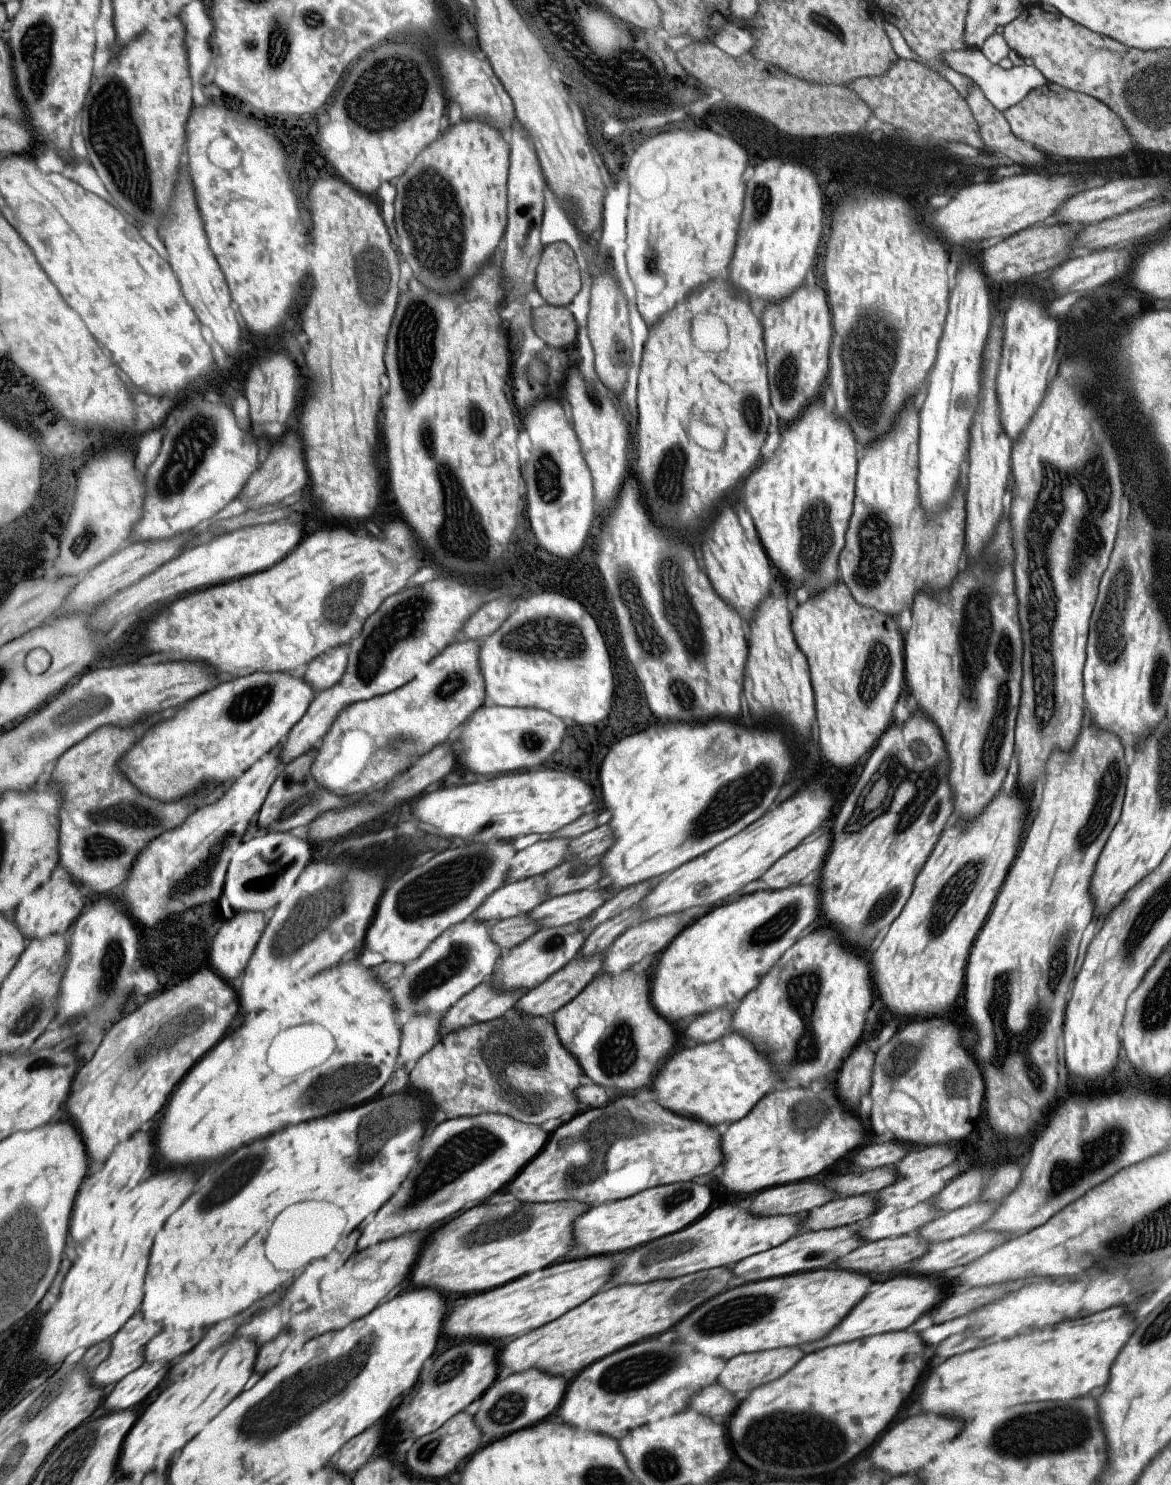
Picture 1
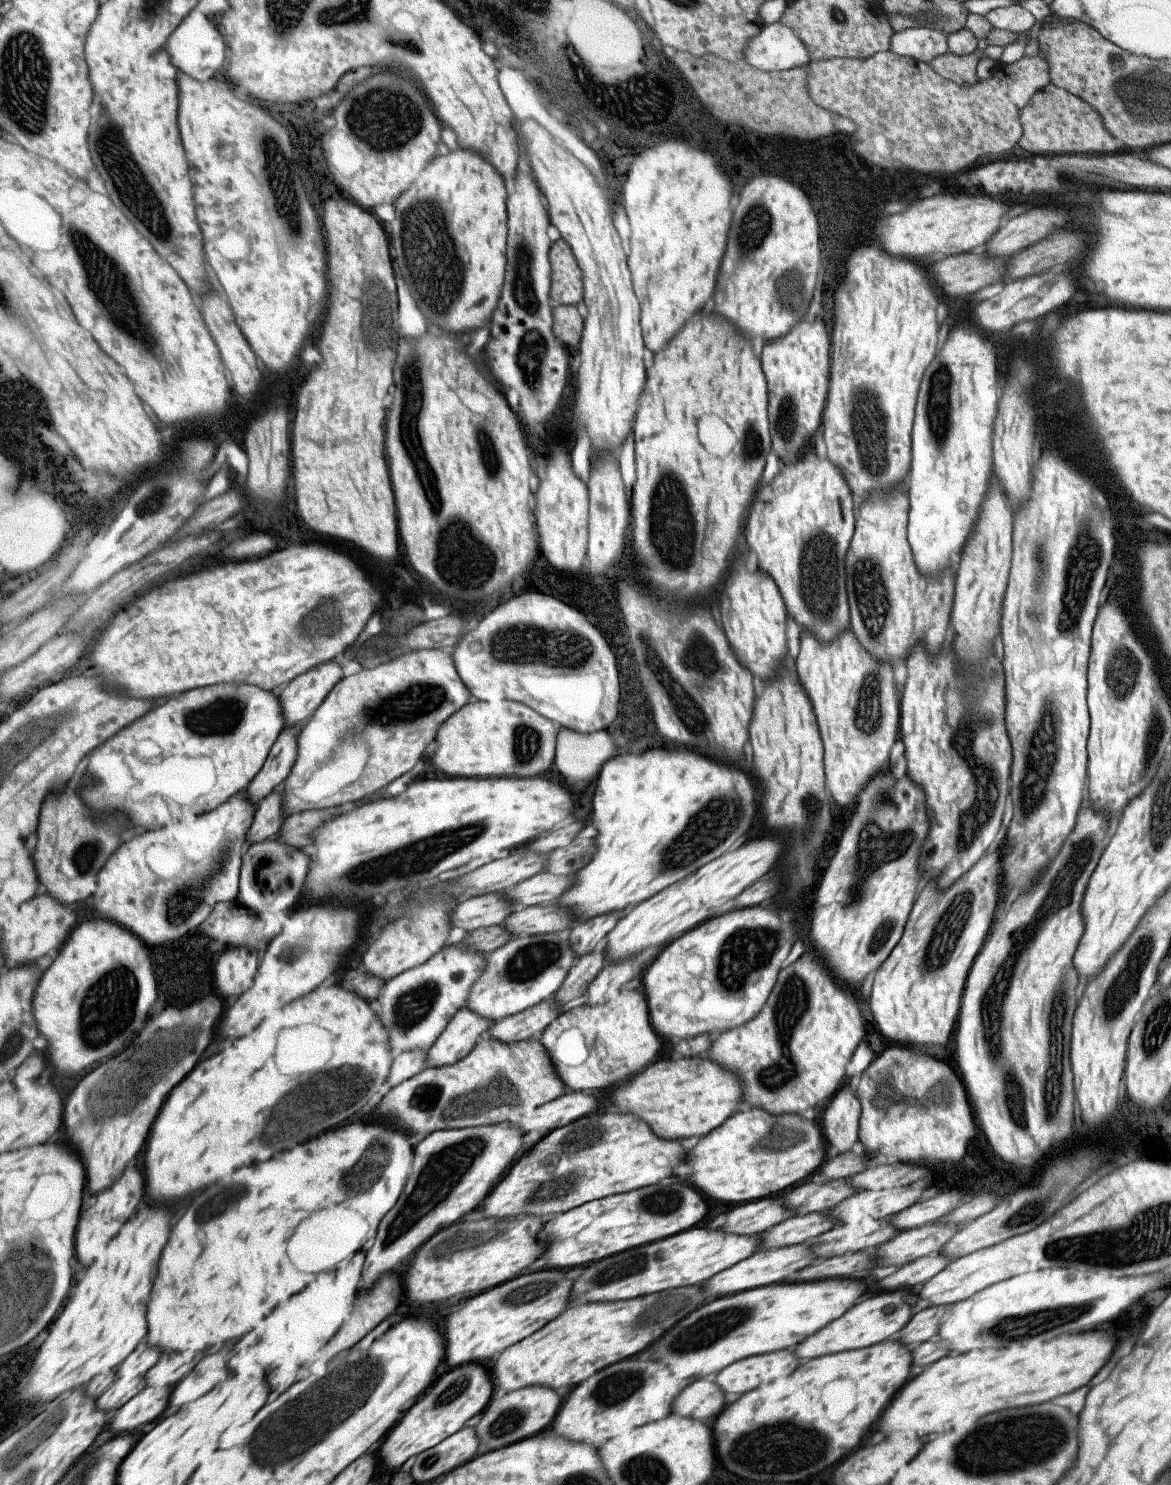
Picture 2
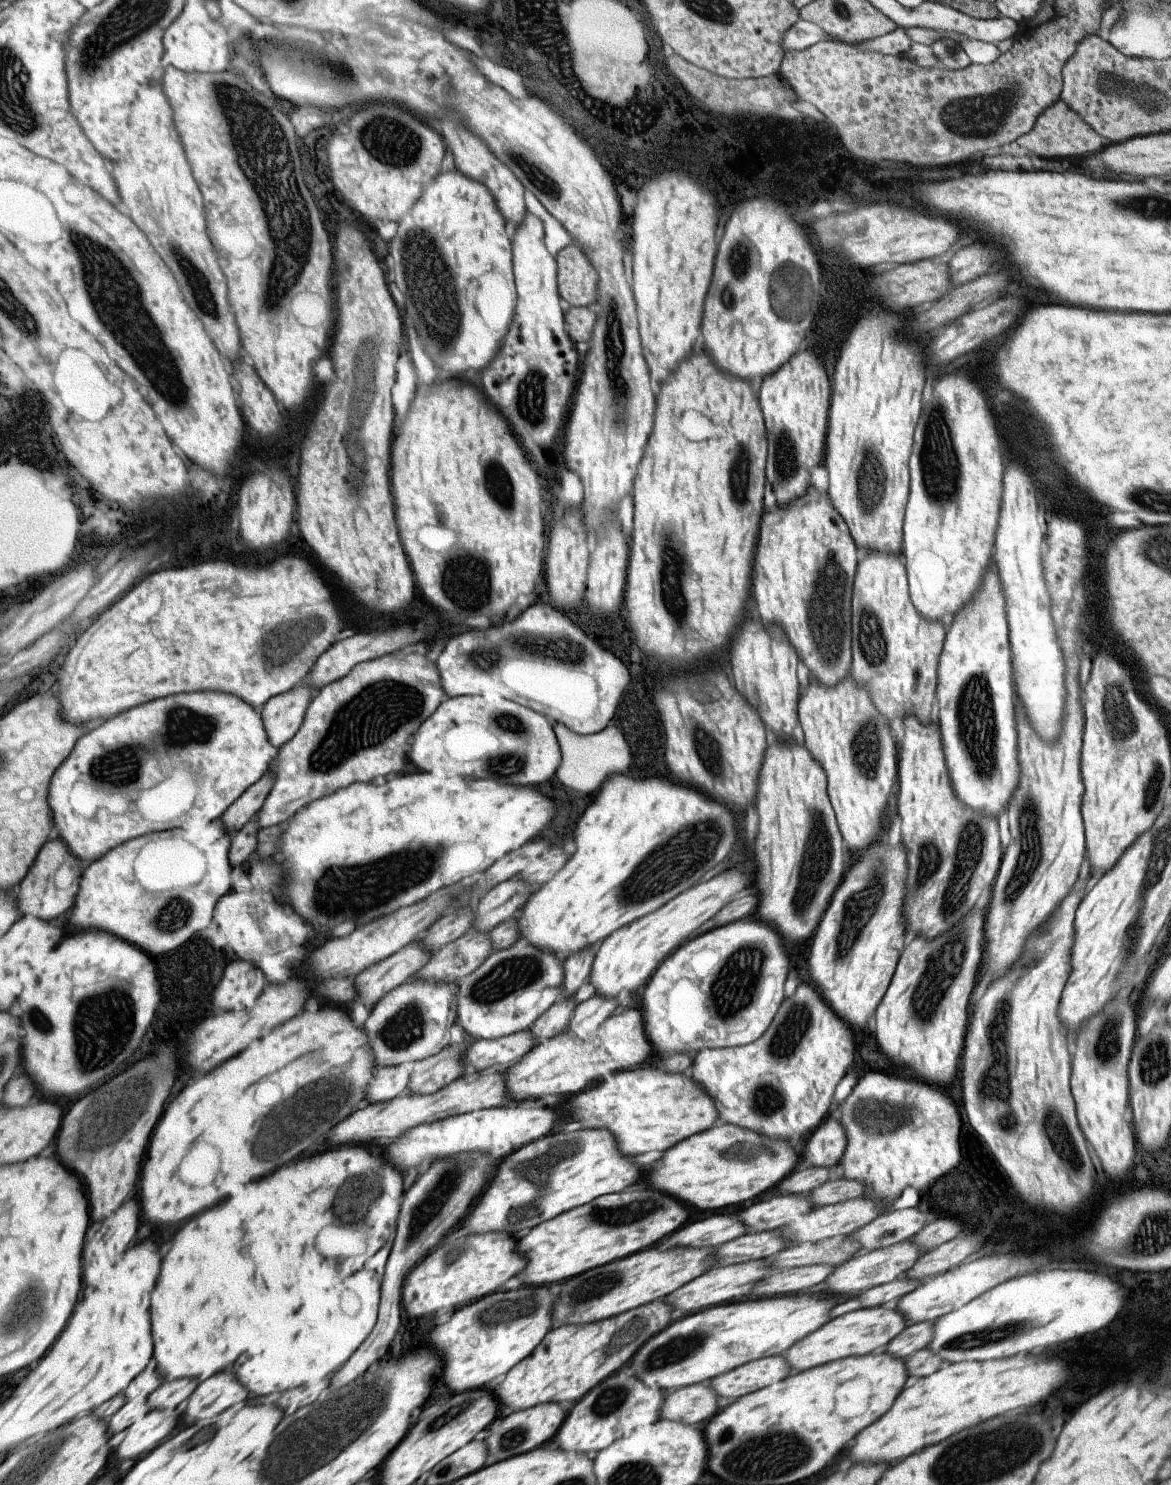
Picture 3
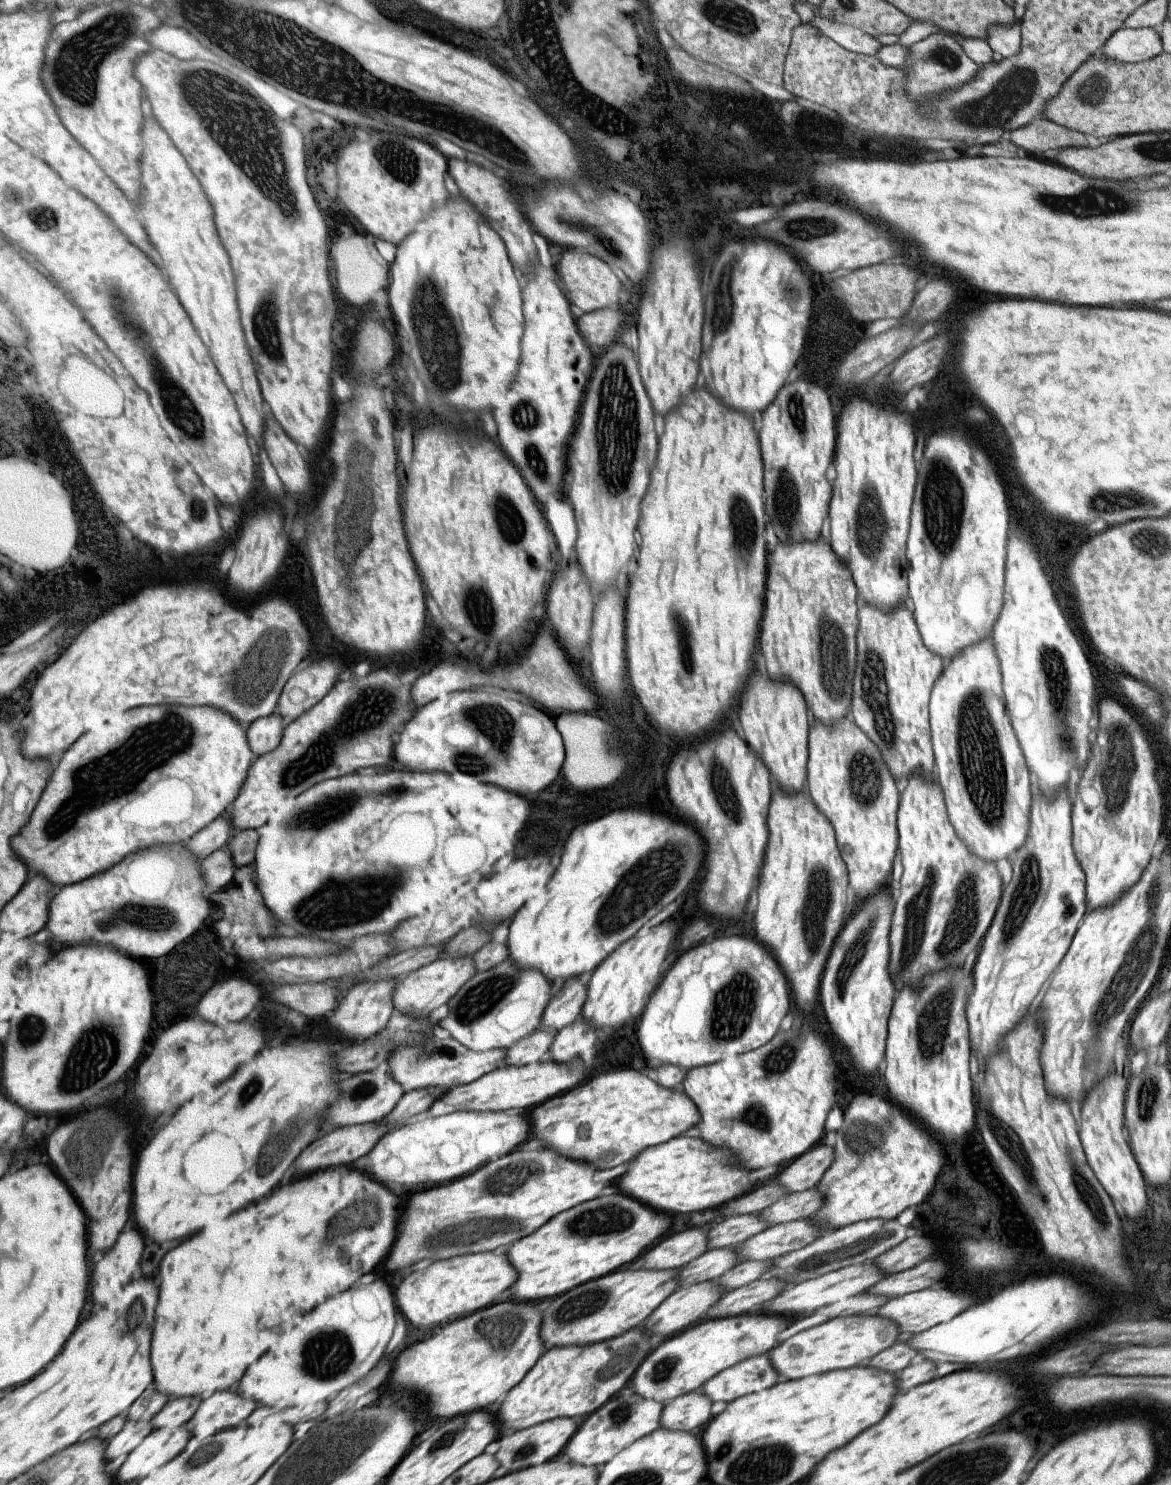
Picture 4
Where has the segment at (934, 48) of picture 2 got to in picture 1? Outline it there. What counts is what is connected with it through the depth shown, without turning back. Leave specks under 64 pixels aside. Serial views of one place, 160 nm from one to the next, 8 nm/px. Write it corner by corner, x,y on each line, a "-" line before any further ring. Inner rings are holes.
993,33
981,44
979,50
969,48
963,51
949,51
941,56
947,67
955,72
961,73
973,80
980,88
986,101
995,108
1003,112
1010,106
1017,104
1030,90
1039,88
1047,82
1046,78
1033,65
1014,66
1004,70
997,65
1001,58
1007,56
1009,45
1002,34

